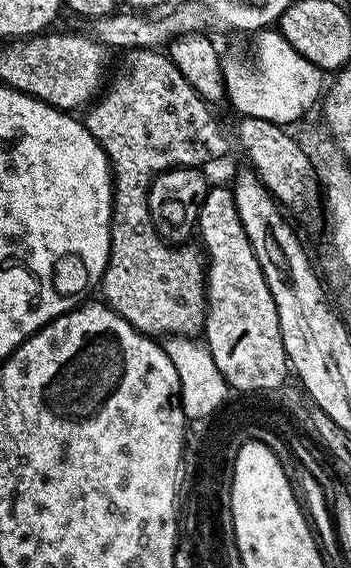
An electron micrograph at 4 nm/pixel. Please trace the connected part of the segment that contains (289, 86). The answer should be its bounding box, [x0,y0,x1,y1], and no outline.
[223,34,326,125]

